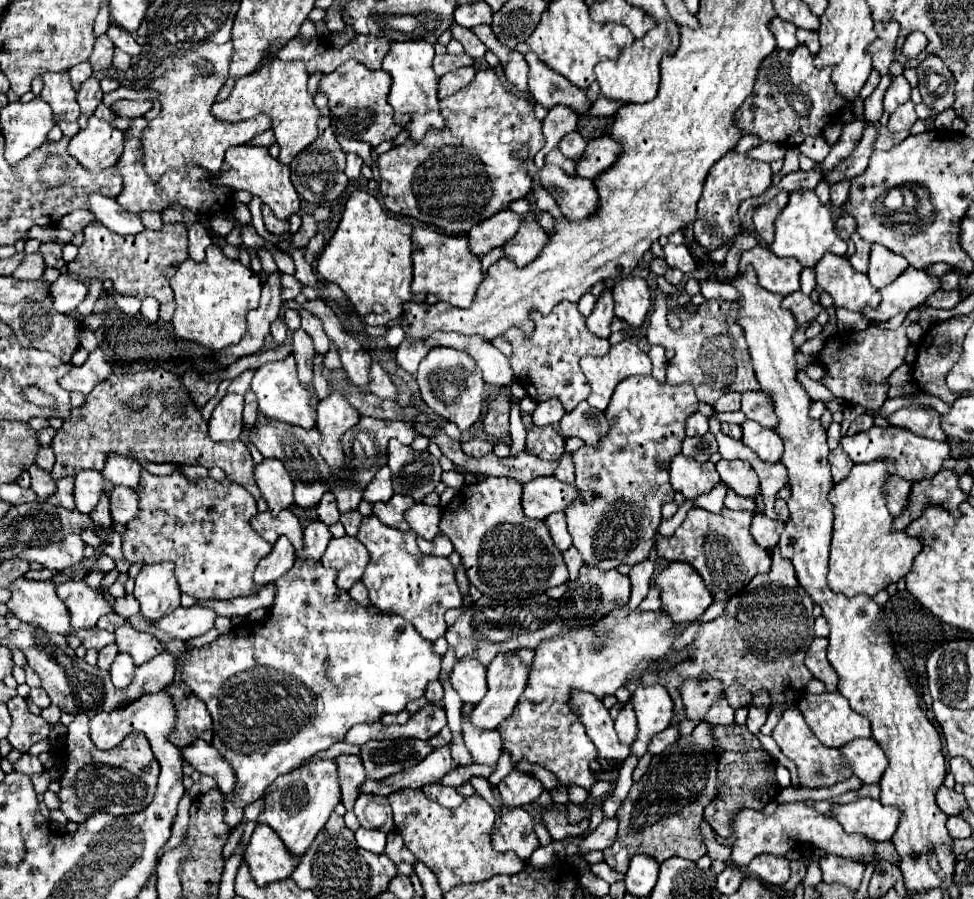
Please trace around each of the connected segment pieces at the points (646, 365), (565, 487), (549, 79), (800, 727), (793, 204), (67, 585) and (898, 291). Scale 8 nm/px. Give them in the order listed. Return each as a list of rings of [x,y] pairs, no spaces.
[[[635,340],[611,346],[605,356],[583,356],[579,364],[591,386],[587,402],[601,412],[609,406],[613,390],[621,380],[635,374],[651,374],[651,360]]]
[[[539,476],[523,486],[523,510],[527,518],[545,520],[553,512],[565,512],[581,496],[575,484],[565,484],[555,476]]]
[[[531,50],[525,54],[525,60],[529,64],[529,92],[535,102],[541,102],[547,108],[565,104],[577,114],[587,114],[589,102],[583,90],[577,90],[567,78],[551,70],[547,64],[541,64],[541,60]]]
[[[791,708],[789,712],[783,712],[779,724],[773,730],[773,740],[777,742],[777,746],[781,748],[781,752],[797,766],[797,774],[799,774],[799,786],[801,788],[829,788],[835,786],[837,782],[843,782],[847,778],[851,778],[851,768],[847,758],[841,754],[841,750],[837,748],[827,748],[825,744],[821,744],[817,740],[817,736],[809,730],[805,718],[801,716],[801,712],[797,708]]]
[[[801,188],[801,190],[795,190],[789,194],[787,206],[783,208],[779,218],[775,220],[775,240],[771,244],[771,250],[777,256],[795,258],[803,266],[815,266],[817,260],[827,252],[833,252],[837,256],[845,256],[847,244],[837,236],[829,208],[819,202],[819,198],[815,196],[813,190]]]
[[[85,578],[65,580],[57,586],[57,596],[65,602],[71,616],[71,632],[67,636],[75,636],[85,628],[95,628],[97,620],[111,612],[105,598],[95,588],[87,586]]]
[[[909,266],[899,278],[879,290],[881,304],[877,308],[863,308],[863,316],[871,320],[889,320],[899,312],[909,312],[939,290],[939,278],[929,276],[923,270]]]

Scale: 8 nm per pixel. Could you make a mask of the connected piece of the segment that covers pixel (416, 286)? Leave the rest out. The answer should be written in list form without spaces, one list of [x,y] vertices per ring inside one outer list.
[[[415,228],[413,230],[413,282],[411,290],[435,294],[441,302],[451,306],[469,308],[477,286],[483,280],[481,260],[469,250],[467,234],[449,236],[443,232],[435,232],[431,228]]]

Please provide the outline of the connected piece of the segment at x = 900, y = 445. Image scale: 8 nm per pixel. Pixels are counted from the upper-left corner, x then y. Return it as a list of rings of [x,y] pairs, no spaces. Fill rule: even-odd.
[[[873,426],[867,432],[843,436],[841,446],[855,464],[867,464],[867,462],[877,460],[881,456],[887,458],[889,460],[889,472],[893,472],[893,474],[909,480],[909,482],[929,478],[933,472],[941,470],[941,466],[947,458],[951,458],[951,450],[949,450],[947,442],[935,442],[929,438],[919,438],[913,432],[903,430],[903,428],[895,428],[895,426],[887,426],[887,428]]]

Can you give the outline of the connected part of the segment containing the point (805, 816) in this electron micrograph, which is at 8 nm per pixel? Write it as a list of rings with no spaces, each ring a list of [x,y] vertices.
[[[777,806],[775,814],[771,816],[763,816],[757,810],[741,810],[731,818],[729,830],[731,830],[729,862],[739,868],[745,868],[759,854],[771,854],[781,858],[797,844],[813,844],[823,854],[835,854],[861,864],[869,864],[875,856],[875,840],[863,834],[845,834],[837,820],[827,820],[823,814],[807,806]]]

